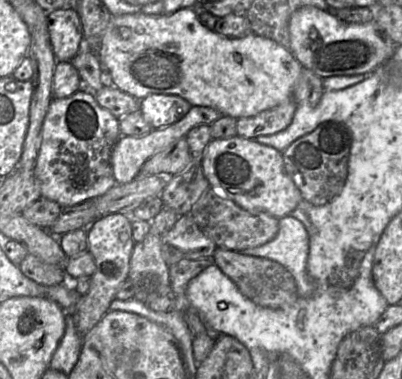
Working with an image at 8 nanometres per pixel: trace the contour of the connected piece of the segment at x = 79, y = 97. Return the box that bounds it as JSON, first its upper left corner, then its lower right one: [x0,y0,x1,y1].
[33,89,122,208]

